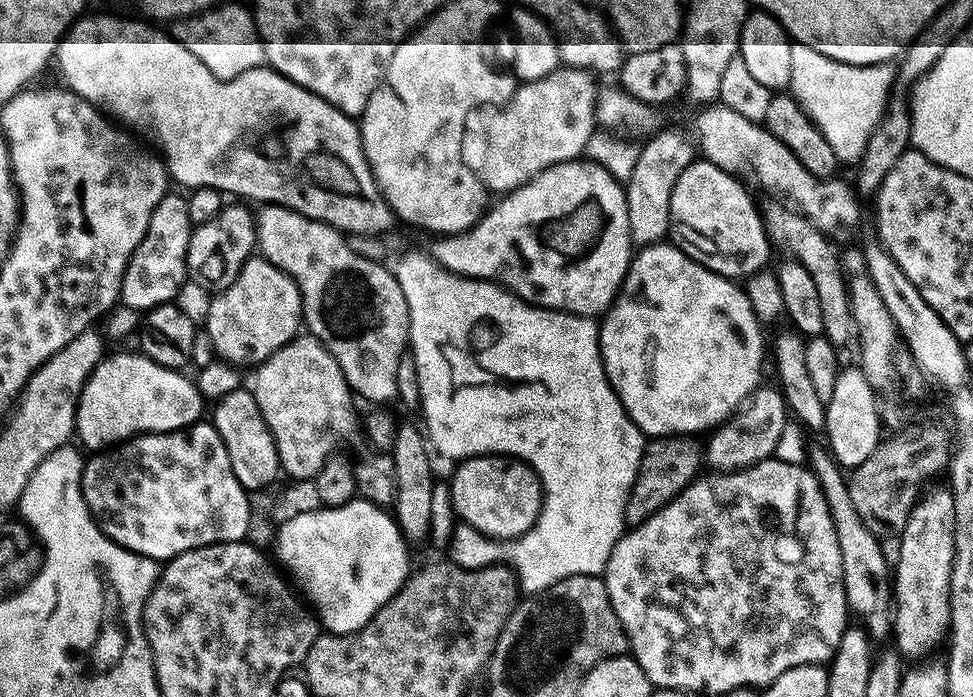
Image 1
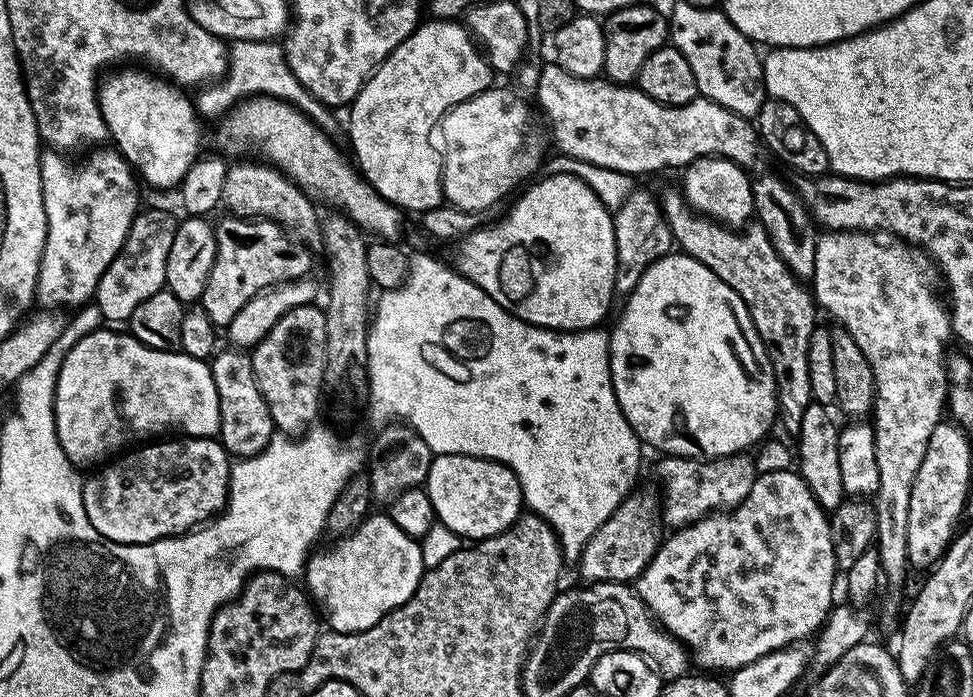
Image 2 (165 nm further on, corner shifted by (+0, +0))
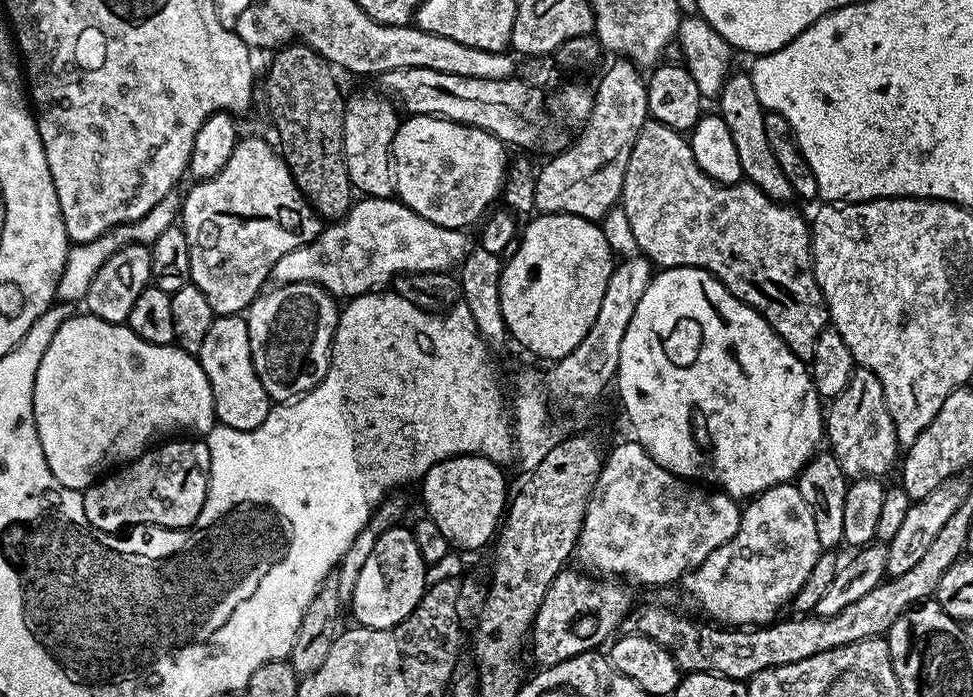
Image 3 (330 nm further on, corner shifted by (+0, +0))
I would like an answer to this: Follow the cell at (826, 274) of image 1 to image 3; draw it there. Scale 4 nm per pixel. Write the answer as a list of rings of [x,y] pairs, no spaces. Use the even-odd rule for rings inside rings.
[[[853,367],[846,390],[827,405],[826,444],[849,478],[884,478],[892,463],[893,468],[897,463],[898,445],[894,422],[884,401],[884,387],[869,368]]]

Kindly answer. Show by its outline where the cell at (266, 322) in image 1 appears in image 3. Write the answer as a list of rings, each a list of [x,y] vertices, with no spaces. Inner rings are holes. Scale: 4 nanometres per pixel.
[[[256,136],[237,139],[234,154],[230,154],[230,162],[226,162],[224,169],[214,174],[214,178],[191,186],[180,205],[178,224],[186,234],[186,246],[190,246],[190,283],[206,294],[206,302],[210,302],[210,310],[216,316],[235,316],[247,310],[269,283],[274,262],[282,254],[314,242],[321,232],[321,217],[300,193],[283,156]]]

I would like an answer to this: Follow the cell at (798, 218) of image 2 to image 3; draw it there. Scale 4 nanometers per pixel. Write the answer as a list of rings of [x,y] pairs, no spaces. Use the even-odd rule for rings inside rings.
[[[733,71],[720,90],[718,103],[718,115],[730,129],[730,138],[734,138],[734,147],[738,150],[738,162],[742,162],[743,179],[758,186],[758,190],[762,190],[762,194],[766,194],[772,200],[791,201],[794,193],[782,166],[778,166],[778,158],[774,158],[774,150],[770,150],[764,121],[766,109],[758,102],[758,94],[754,94],[751,75],[747,71]]]

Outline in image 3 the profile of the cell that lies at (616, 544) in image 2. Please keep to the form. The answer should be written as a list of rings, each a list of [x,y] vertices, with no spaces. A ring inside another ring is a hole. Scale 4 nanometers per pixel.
[[[565,570],[556,575],[554,582],[546,590],[546,598],[542,598],[542,606],[532,623],[530,648],[532,644],[532,656],[537,660],[540,668],[558,666],[558,662],[566,662],[578,654],[597,651],[601,647],[599,644],[607,645],[617,635],[618,629],[623,625],[633,607],[632,592],[620,585],[623,583],[600,582],[604,584],[595,584],[592,581],[595,579],[591,575],[576,572]]]

